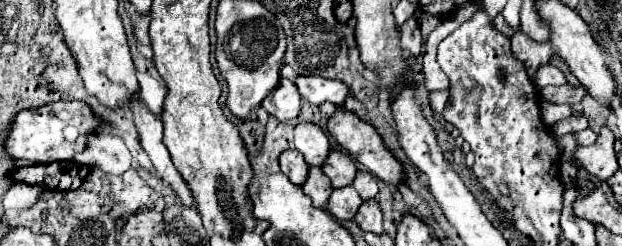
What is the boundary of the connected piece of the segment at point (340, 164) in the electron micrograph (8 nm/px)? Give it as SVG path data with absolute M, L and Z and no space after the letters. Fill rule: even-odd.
M334 149L326 157L326 161L322 165L322 171L330 177L332 187L344 187L344 185L352 183L354 175L356 175L356 165L354 165L354 161L348 153Z

